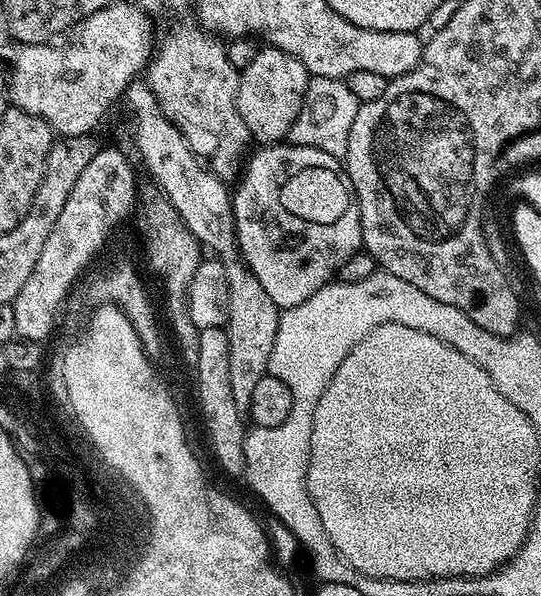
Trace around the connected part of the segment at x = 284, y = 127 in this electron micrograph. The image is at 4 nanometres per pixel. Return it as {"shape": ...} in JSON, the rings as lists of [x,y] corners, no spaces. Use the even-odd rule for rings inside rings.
{"shape":[[[263,46],[258,55],[252,57],[252,65],[245,67],[238,77],[236,109],[240,117],[244,117],[244,125],[248,125],[250,138],[255,144],[273,145],[289,136],[300,113],[300,105],[304,105],[304,93],[311,78],[305,65],[279,47]]]}

